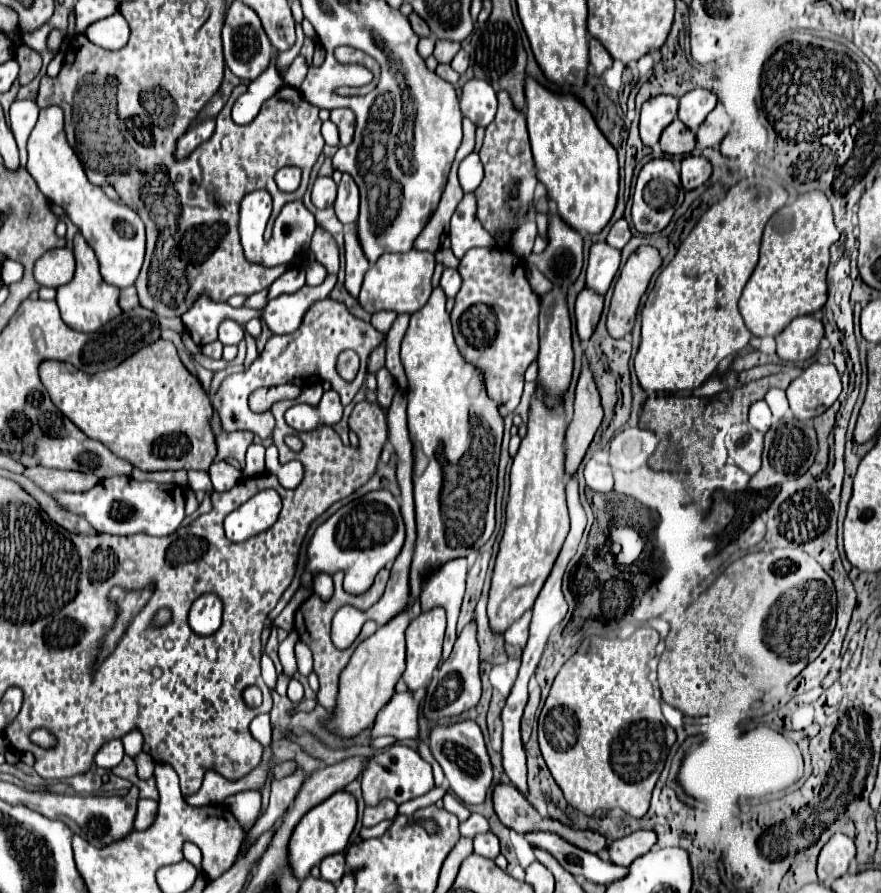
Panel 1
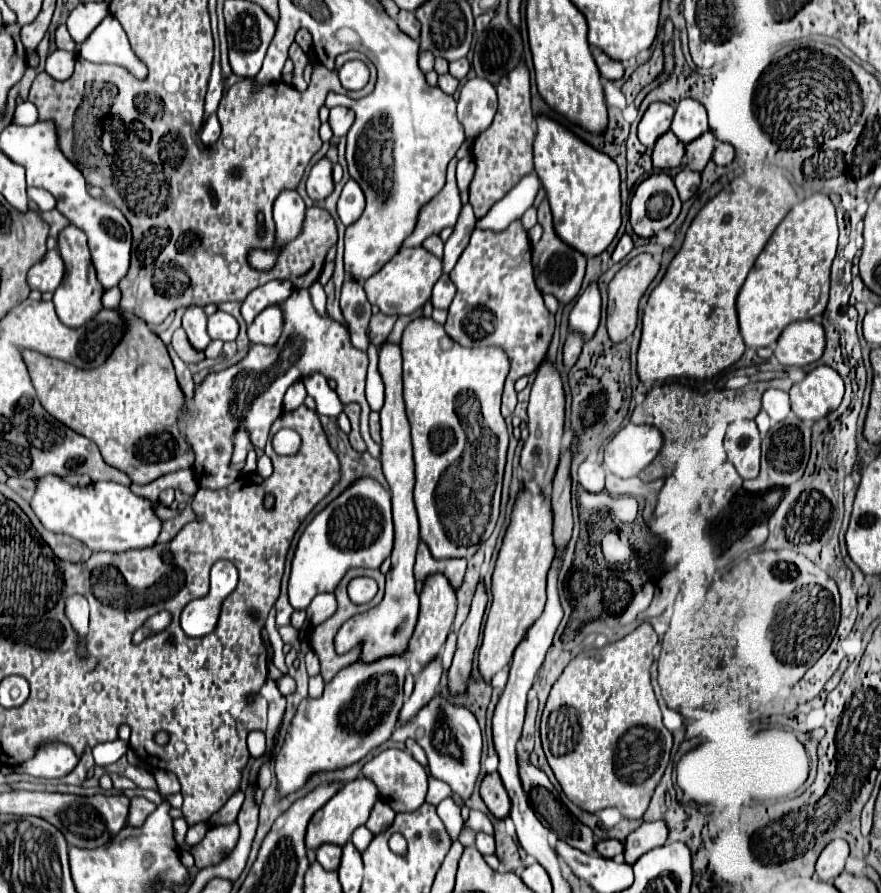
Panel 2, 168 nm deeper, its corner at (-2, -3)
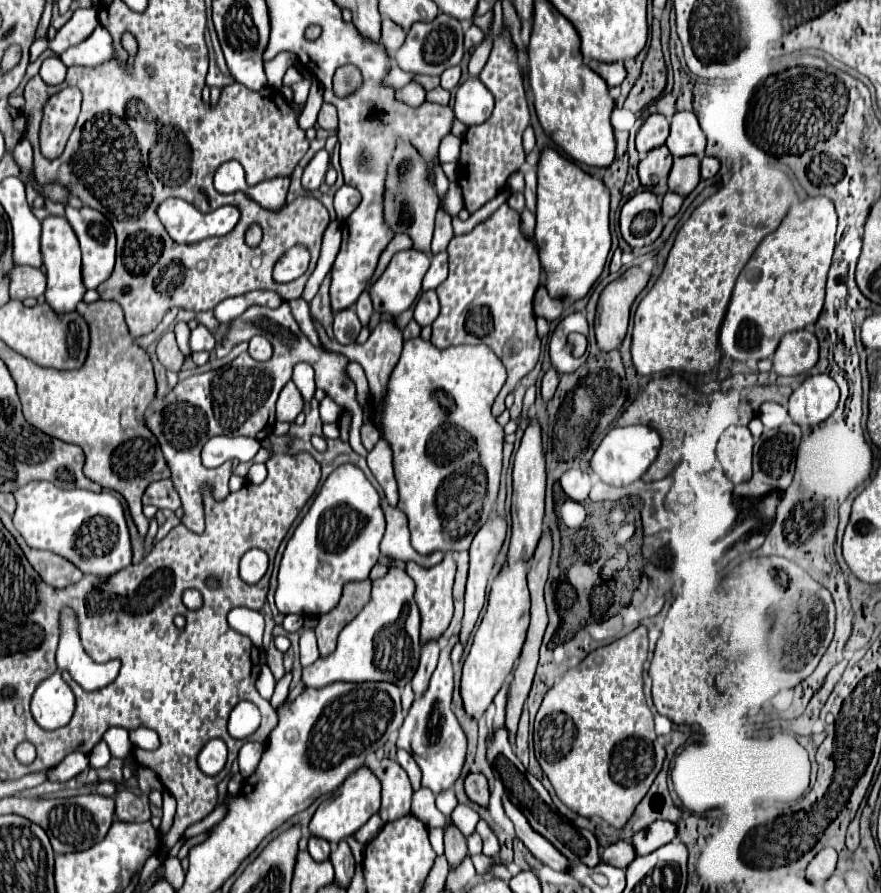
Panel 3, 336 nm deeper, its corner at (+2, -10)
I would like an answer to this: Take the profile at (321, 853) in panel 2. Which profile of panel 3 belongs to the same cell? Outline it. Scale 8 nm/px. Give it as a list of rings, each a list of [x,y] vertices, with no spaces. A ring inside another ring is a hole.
[[[310,837],[310,841],[308,841],[308,853],[312,855],[314,861],[324,863],[324,861],[330,859],[330,843],[326,839]]]

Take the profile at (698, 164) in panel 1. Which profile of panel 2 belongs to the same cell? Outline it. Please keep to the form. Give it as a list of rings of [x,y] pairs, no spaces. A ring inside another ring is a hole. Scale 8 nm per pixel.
[[[684,168],[682,172],[676,174],[674,182],[676,182],[676,190],[678,190],[678,194],[680,194],[680,200],[686,202],[690,196],[696,194],[696,190],[698,190],[698,186],[700,186],[700,174],[698,174],[698,172],[694,174],[692,170]]]

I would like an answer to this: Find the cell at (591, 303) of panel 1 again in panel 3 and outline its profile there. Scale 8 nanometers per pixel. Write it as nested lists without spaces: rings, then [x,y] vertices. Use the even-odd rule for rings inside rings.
[[[550,367],[550,369],[546,371],[544,379],[542,379],[542,397],[544,397],[546,401],[552,399],[554,391],[556,391],[556,387],[558,387],[558,381],[560,381],[558,371],[554,371],[554,367]]]

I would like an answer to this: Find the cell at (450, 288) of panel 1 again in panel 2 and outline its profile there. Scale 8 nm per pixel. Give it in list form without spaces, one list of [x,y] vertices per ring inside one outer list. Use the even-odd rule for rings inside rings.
[[[442,274],[440,280],[434,284],[434,290],[432,290],[432,306],[434,308],[442,308],[446,310],[450,306],[450,300],[454,298],[454,284],[450,284],[450,278],[448,274]]]

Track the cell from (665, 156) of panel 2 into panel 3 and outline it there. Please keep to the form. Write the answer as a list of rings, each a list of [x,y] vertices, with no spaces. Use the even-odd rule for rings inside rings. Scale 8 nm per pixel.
[[[662,145],[658,149],[652,149],[648,157],[640,161],[638,175],[640,175],[642,185],[650,187],[650,185],[656,185],[660,179],[666,179],[670,169],[672,169],[672,155],[668,147]]]

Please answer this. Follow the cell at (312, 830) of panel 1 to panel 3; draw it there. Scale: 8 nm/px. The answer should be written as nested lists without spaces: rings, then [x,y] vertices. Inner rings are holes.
[[[360,767],[352,773],[332,795],[322,801],[310,821],[310,835],[328,839],[328,843],[340,843],[342,839],[354,835],[374,813],[380,809],[380,781],[372,775],[370,769]]]

